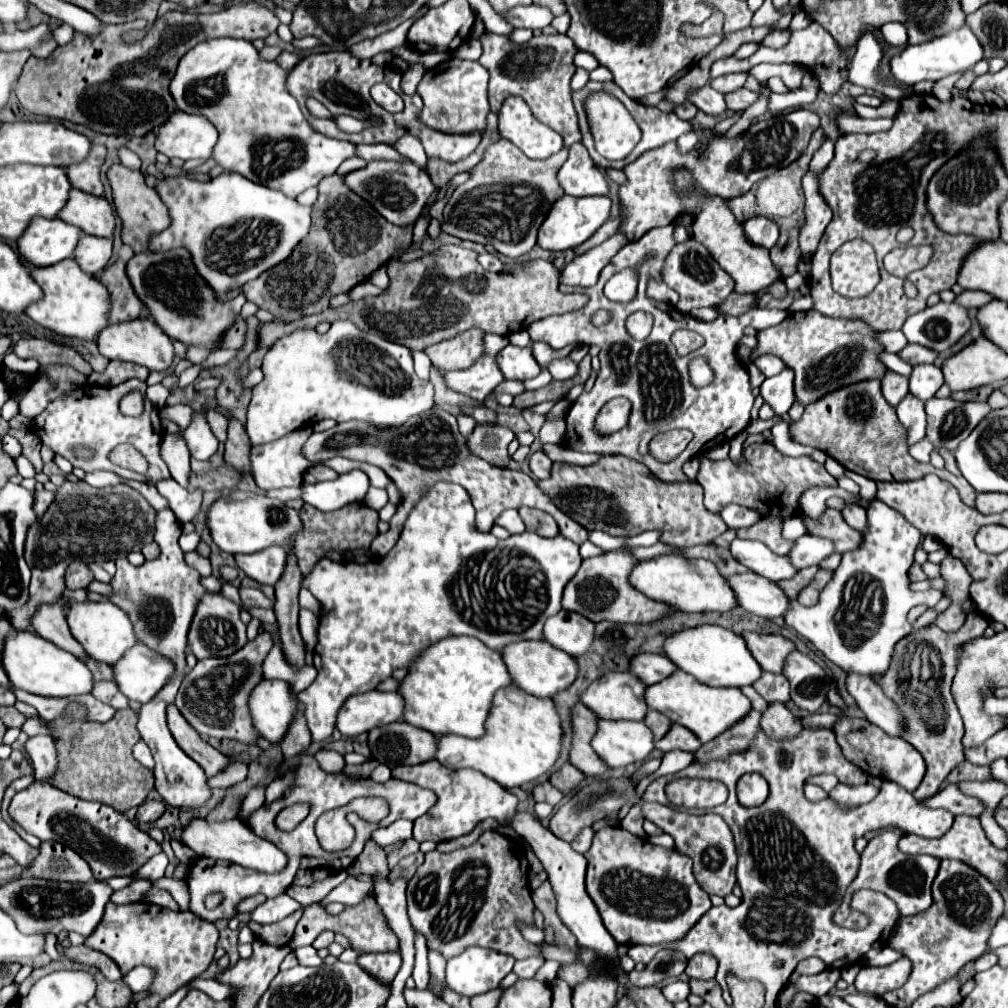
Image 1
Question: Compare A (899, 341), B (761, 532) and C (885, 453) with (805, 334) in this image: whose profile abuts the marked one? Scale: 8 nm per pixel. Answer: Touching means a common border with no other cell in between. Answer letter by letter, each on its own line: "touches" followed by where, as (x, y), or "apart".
A: touches (877, 341)
B: apart
C: touches (841, 387)

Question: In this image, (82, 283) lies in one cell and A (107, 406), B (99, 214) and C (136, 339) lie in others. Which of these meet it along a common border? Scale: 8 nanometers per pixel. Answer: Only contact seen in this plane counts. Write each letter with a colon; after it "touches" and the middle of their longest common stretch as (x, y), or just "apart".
A: apart
B: apart
C: touches (102, 330)

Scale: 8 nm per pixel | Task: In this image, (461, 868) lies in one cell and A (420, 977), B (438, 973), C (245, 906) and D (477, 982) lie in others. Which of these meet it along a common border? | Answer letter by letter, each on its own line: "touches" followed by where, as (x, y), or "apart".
A: touches (424, 938)
B: touches (438, 953)
C: apart
D: touches (484, 947)

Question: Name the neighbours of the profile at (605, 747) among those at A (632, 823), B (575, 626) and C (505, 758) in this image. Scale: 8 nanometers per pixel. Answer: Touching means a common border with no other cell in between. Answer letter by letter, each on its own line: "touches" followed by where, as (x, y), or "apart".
A: apart
B: apart
C: apart

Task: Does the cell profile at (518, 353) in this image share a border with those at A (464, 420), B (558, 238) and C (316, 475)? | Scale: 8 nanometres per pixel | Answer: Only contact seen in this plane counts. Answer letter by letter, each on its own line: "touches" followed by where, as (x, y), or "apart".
A: apart
B: apart
C: apart

